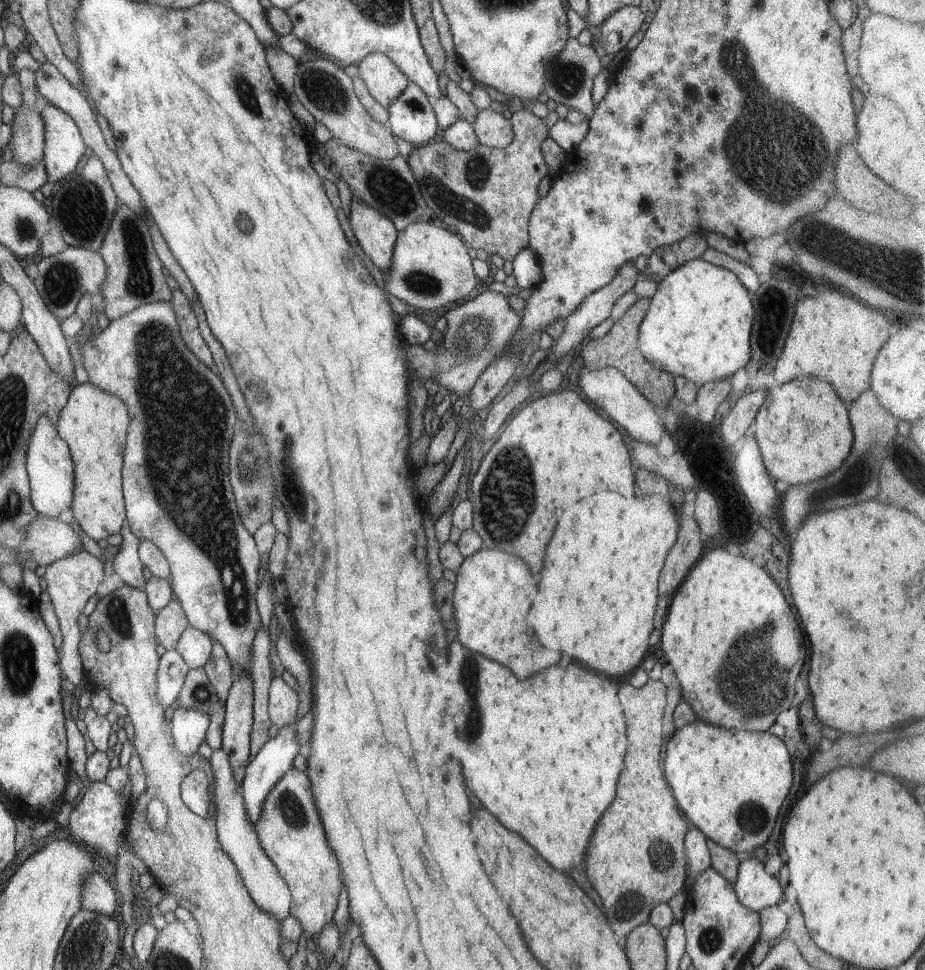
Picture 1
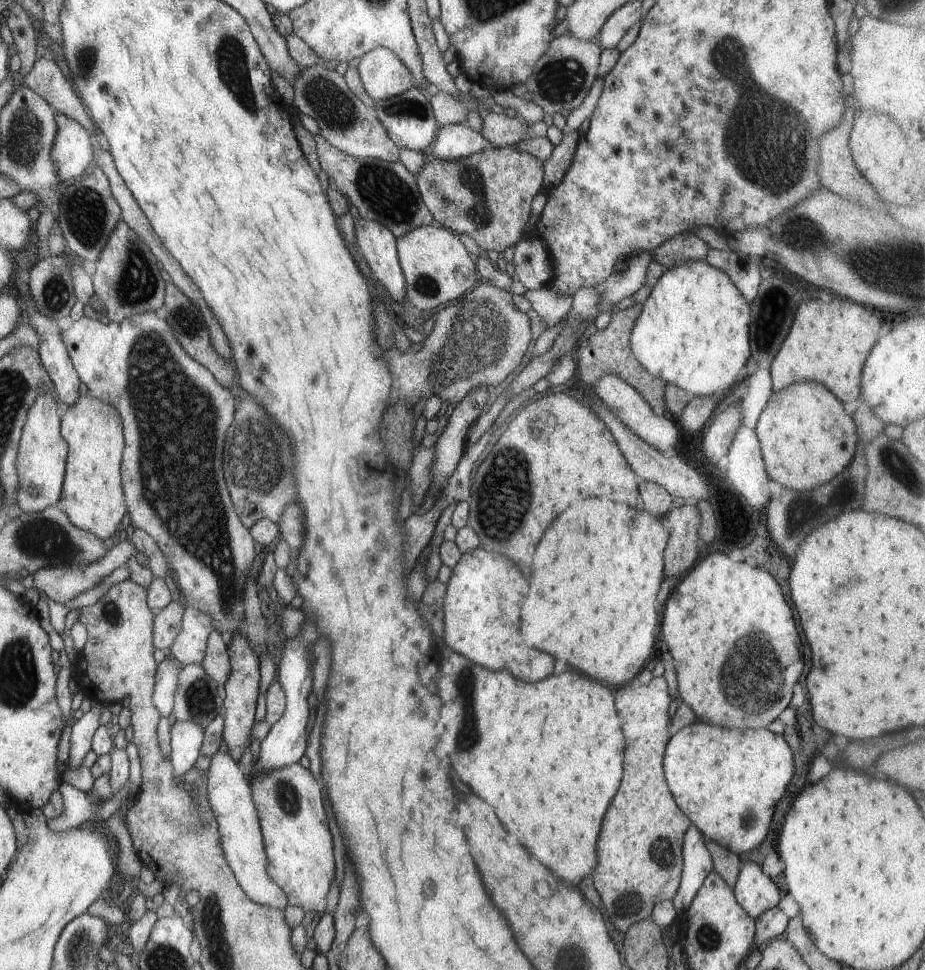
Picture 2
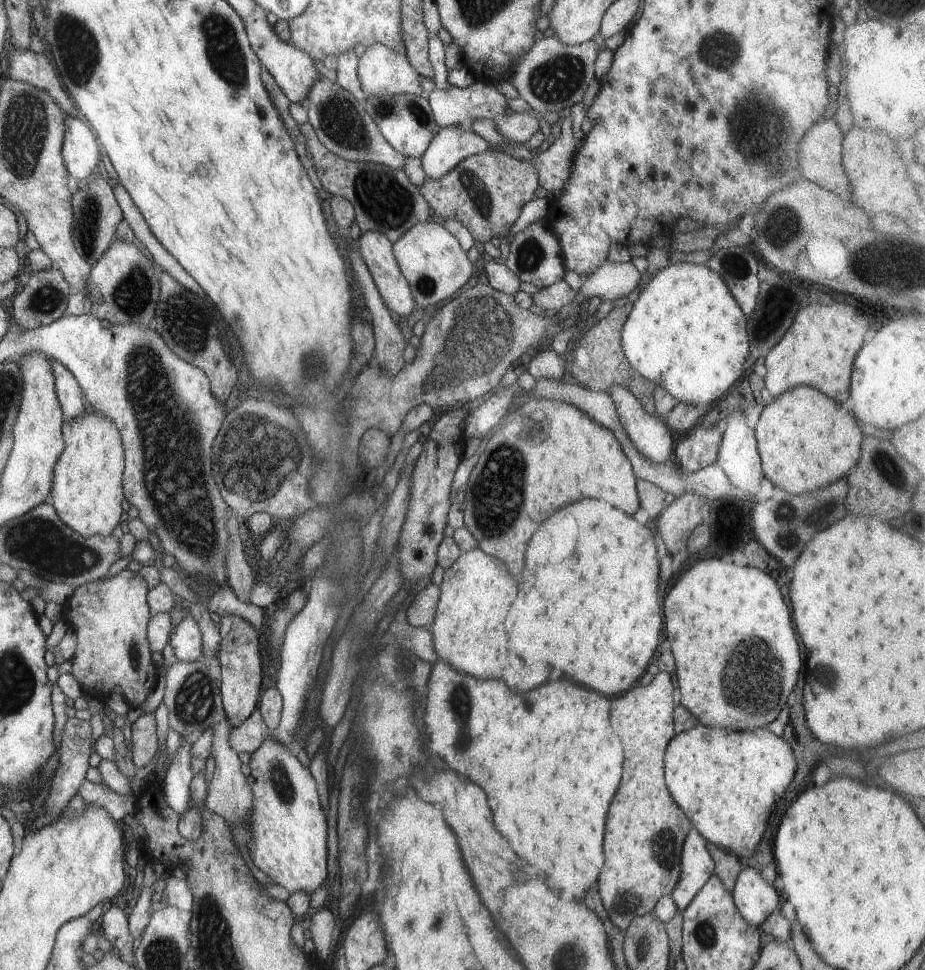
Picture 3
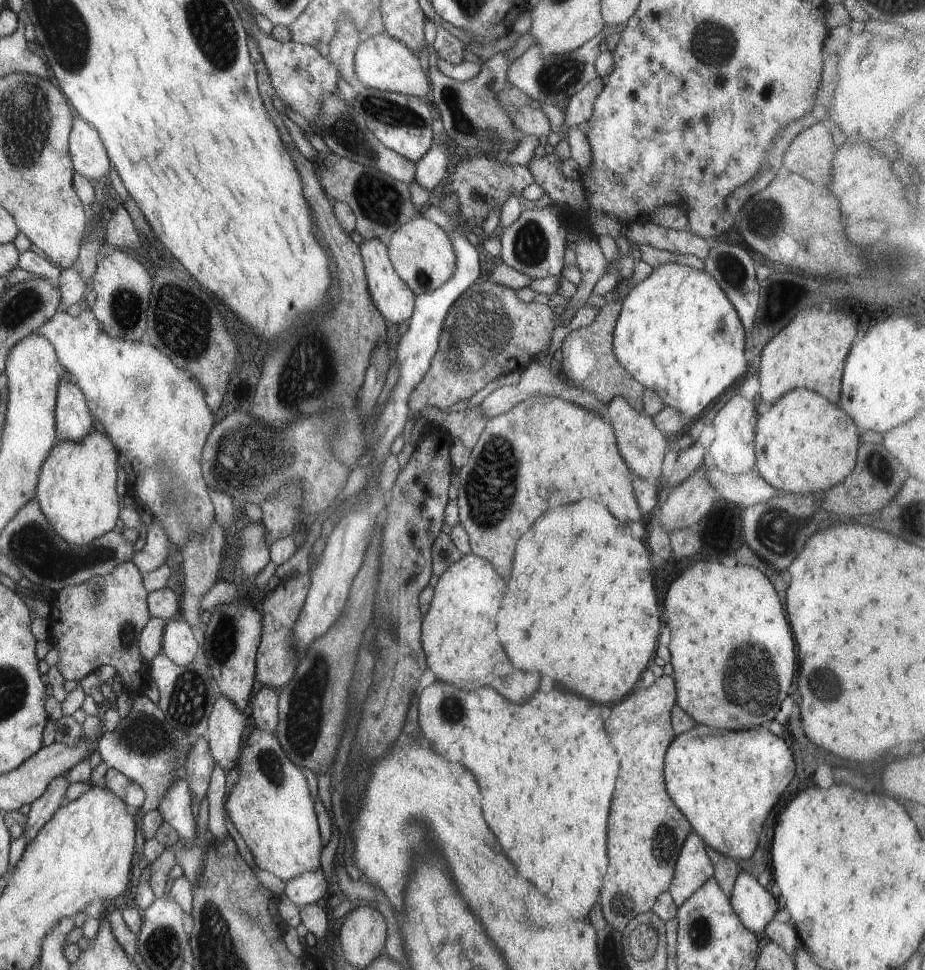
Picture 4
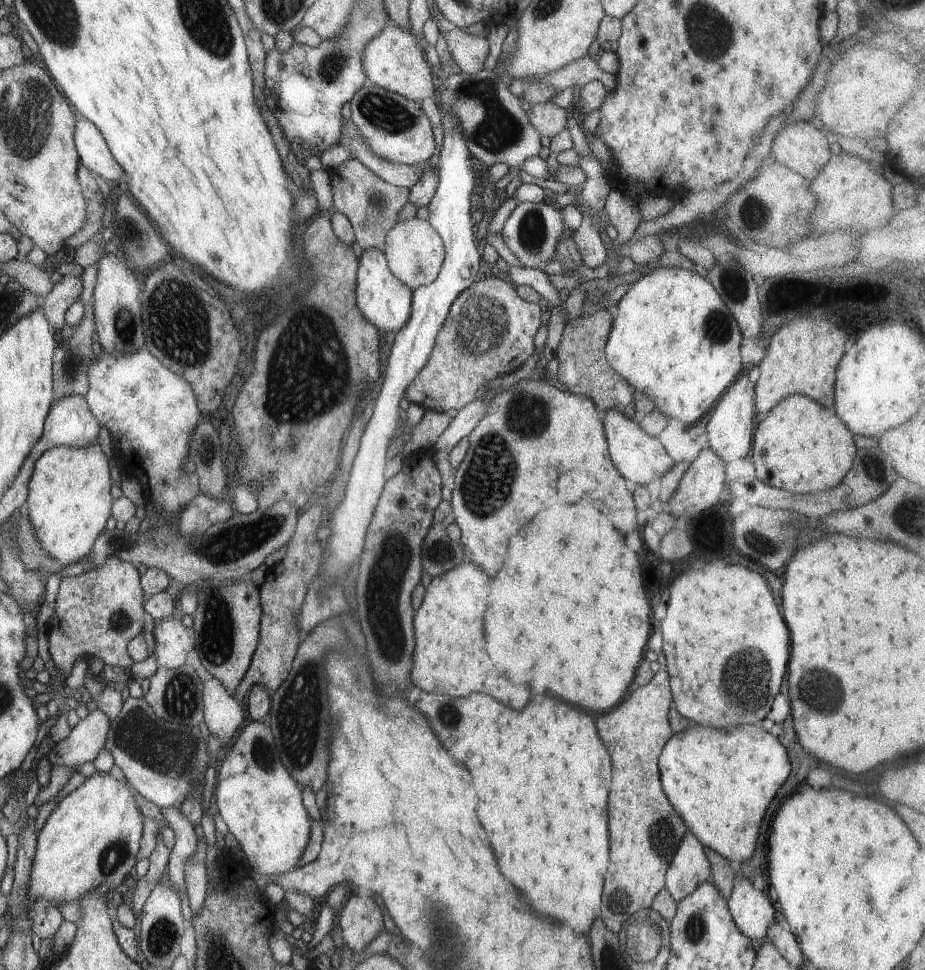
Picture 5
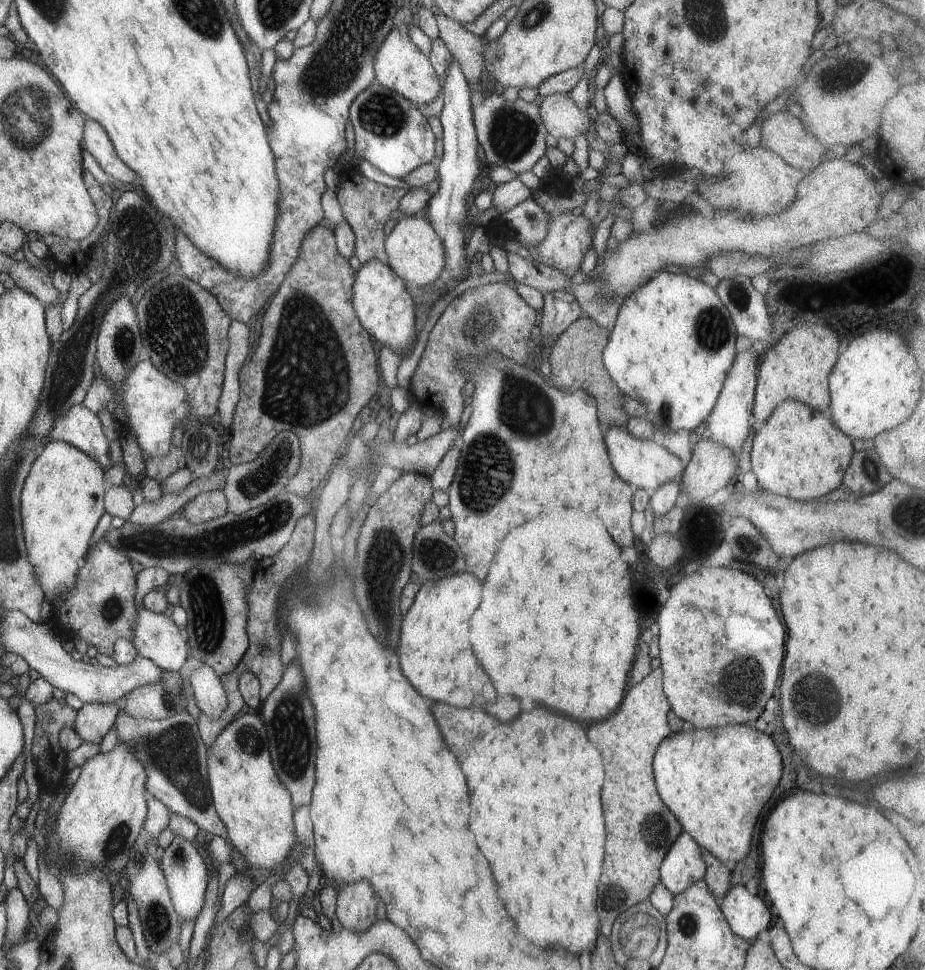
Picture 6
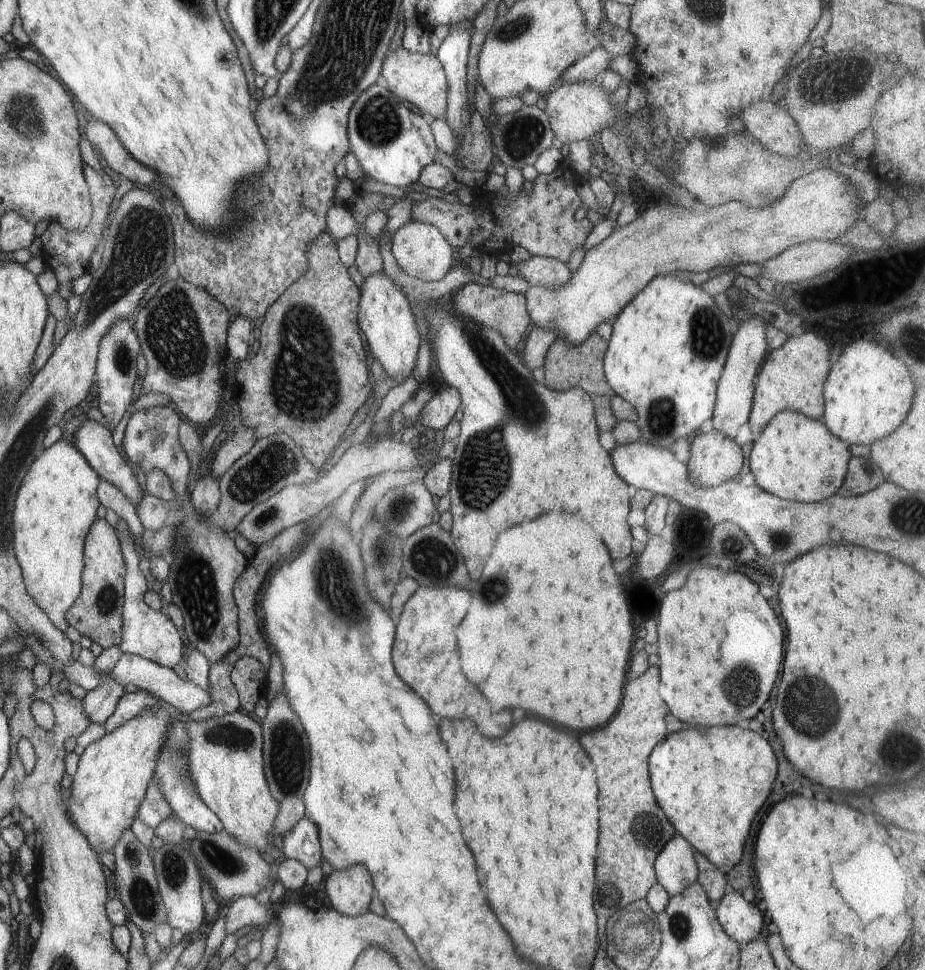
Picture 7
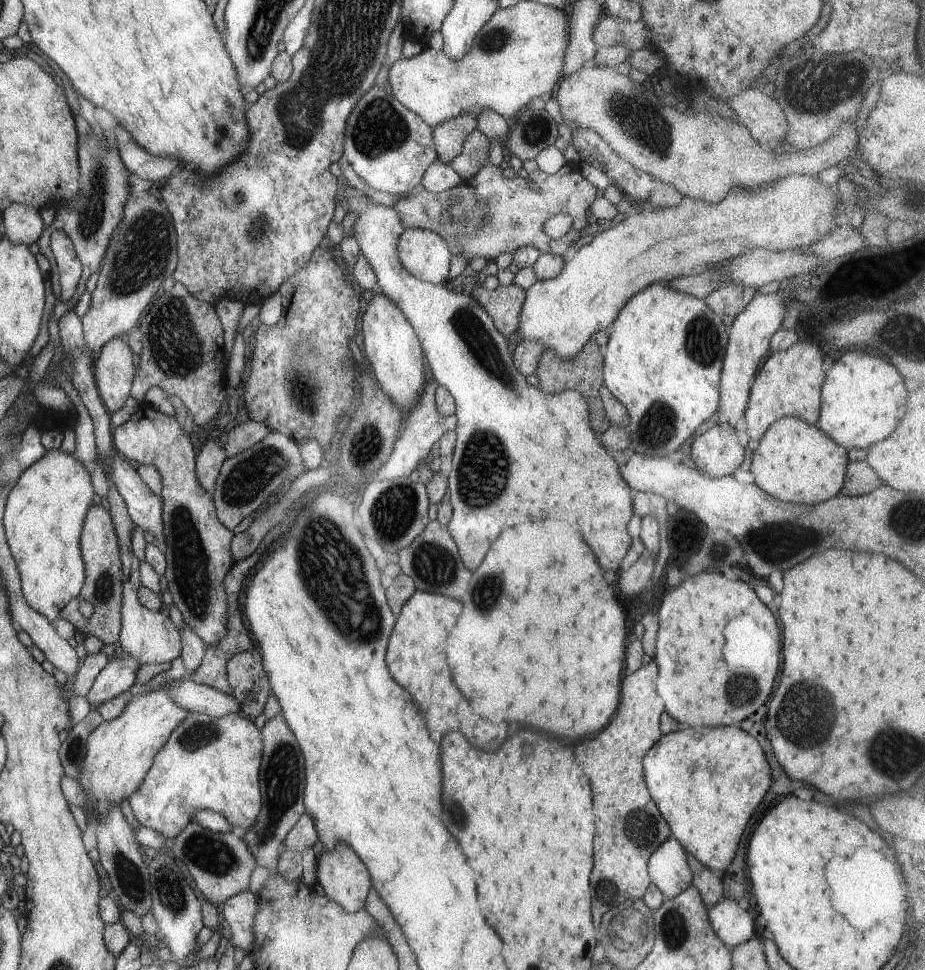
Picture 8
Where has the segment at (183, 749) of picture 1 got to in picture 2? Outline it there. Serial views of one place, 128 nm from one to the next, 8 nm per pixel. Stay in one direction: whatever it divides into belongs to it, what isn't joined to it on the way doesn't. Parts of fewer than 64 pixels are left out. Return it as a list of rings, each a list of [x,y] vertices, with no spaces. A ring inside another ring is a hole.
[[[175,721],[170,728],[168,757],[174,777],[178,779],[187,769],[193,768],[204,737],[204,729],[193,721]]]

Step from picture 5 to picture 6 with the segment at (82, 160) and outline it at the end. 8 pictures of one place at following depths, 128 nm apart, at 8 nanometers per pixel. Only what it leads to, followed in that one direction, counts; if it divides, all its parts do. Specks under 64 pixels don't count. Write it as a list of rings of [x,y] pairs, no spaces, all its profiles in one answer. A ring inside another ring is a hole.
[[[85,119],[82,130],[83,149],[87,150],[99,168],[117,184],[126,186],[127,182],[137,182],[137,176],[116,155],[112,142],[104,128],[93,119]]]

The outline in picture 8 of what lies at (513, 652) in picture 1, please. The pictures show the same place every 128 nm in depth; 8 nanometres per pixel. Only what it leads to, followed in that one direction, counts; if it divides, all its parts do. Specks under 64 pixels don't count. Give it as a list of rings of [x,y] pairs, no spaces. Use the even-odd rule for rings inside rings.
[[[415,589],[413,594],[403,603],[391,629],[385,664],[389,668],[391,678],[411,694],[413,702],[419,704],[419,710],[425,716],[429,732],[449,732],[461,730],[471,746],[491,750],[497,748],[507,736],[507,724],[491,724],[479,716],[471,714],[469,702],[461,696],[457,686],[451,680],[449,665],[446,663],[444,642],[457,616],[461,612],[461,602],[442,594],[435,594]]]

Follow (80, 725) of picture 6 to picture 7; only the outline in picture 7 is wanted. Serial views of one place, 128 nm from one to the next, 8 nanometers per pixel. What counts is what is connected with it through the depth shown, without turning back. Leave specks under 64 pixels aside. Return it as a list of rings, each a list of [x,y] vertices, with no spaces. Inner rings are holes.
[[[105,679],[82,699],[82,711],[87,715],[88,724],[101,725],[115,710],[117,701],[124,693],[123,687],[116,681]]]

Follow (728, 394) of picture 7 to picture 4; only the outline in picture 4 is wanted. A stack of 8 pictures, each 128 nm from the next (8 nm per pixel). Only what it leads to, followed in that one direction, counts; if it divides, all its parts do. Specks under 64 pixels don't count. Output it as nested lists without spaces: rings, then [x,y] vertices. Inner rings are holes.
[[[735,395],[725,402],[724,406],[716,413],[712,425],[715,432],[712,442],[706,451],[707,459],[720,471],[732,474],[745,474],[751,470],[754,457],[754,427],[751,416],[755,414],[753,403],[741,395]]]

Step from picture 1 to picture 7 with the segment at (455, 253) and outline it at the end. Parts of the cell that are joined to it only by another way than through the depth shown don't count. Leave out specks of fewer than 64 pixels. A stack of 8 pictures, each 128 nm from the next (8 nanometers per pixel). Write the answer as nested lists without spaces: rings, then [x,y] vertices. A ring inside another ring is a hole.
[[[407,221],[393,232],[390,243],[390,251],[395,262],[405,274],[414,279],[438,281],[455,264],[451,245],[443,238],[439,229],[427,223]]]

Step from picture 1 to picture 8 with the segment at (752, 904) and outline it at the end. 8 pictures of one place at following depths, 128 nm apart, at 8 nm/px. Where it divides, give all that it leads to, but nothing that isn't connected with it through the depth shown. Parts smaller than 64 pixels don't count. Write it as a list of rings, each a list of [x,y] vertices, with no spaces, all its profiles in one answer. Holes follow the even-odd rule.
[[[719,899],[707,914],[715,936],[730,950],[754,936],[754,918],[734,899]]]

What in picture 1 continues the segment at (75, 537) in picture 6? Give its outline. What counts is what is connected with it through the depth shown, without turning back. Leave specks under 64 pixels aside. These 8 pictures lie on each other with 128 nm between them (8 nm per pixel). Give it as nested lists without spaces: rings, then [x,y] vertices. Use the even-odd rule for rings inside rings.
[[[88,382],[71,386],[55,424],[59,438],[67,443],[74,466],[73,496],[67,517],[73,517],[95,542],[119,534],[125,524],[121,471],[129,421],[126,404],[118,396]]]

